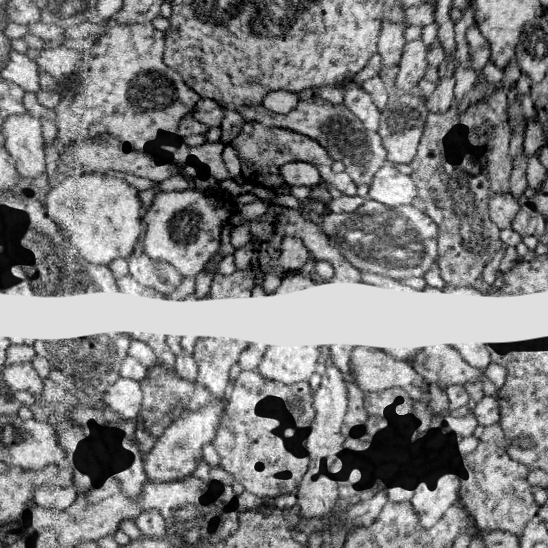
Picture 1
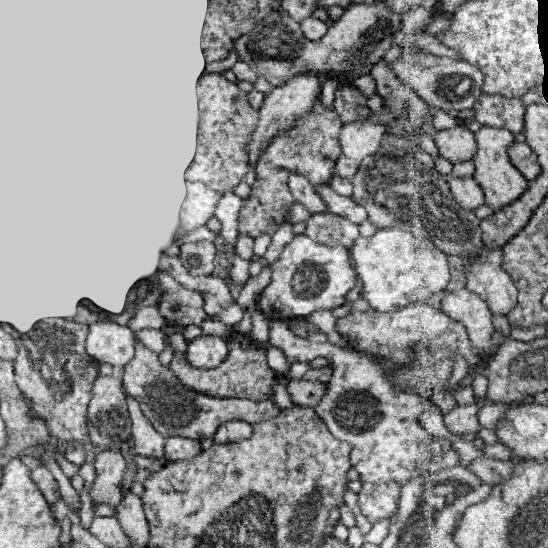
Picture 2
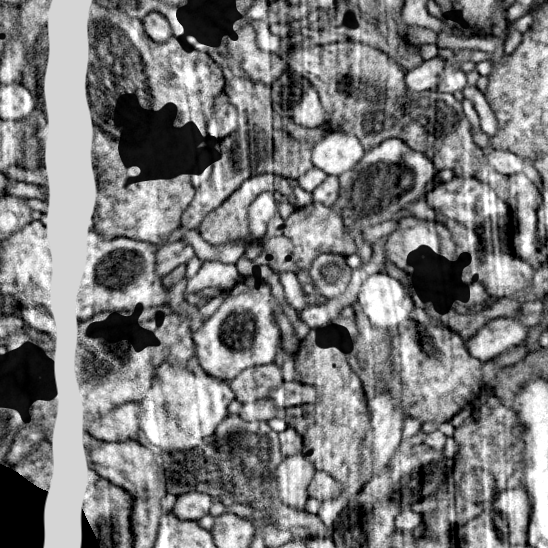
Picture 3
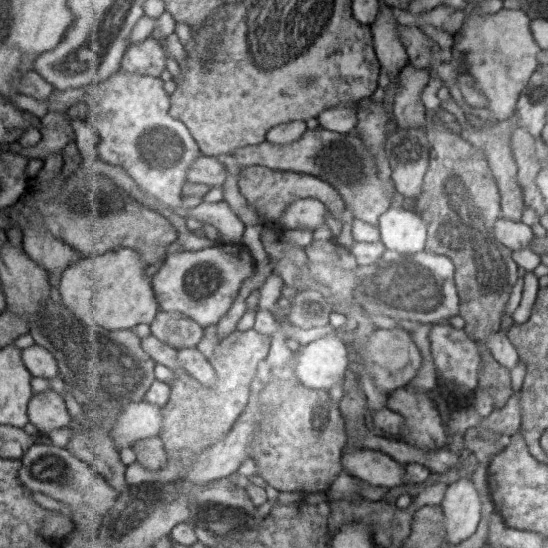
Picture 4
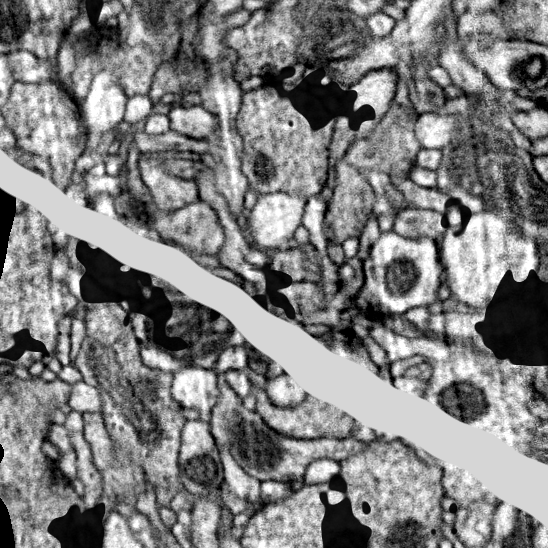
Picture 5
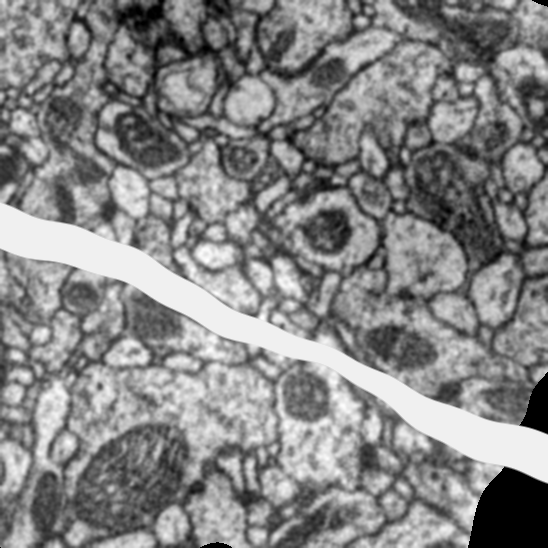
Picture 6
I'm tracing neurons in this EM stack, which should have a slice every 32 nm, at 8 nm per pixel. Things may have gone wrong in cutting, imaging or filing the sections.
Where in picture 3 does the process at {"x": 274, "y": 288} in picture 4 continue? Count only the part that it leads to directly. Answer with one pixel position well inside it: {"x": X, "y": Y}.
{"x": 294, "y": 291}

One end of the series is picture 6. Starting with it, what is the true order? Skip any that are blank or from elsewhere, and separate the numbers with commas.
6, 3, 4, 2, 5, 1

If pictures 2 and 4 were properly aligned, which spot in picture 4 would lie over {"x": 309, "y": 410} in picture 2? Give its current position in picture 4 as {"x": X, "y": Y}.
{"x": 208, "y": 152}

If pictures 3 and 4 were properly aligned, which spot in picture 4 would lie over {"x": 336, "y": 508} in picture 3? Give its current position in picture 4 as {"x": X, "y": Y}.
{"x": 144, "y": 476}

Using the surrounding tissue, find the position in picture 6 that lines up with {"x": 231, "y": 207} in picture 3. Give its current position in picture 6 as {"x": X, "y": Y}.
{"x": 219, "y": 289}

